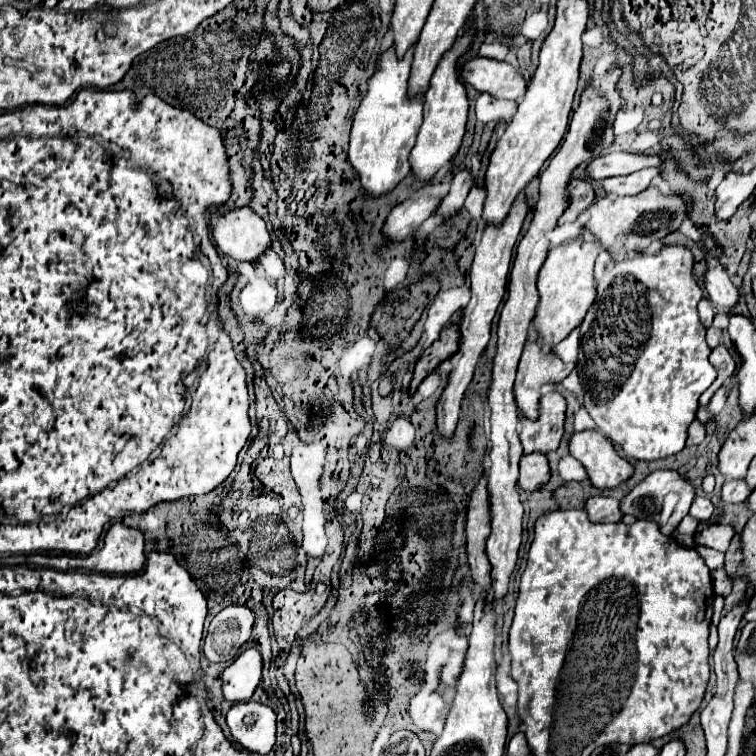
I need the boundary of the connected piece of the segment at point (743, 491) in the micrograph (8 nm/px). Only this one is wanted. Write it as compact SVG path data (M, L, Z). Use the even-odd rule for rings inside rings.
M743 479L739 481L727 481L721 489L721 501L723 503L743 503L749 497L751 489Z

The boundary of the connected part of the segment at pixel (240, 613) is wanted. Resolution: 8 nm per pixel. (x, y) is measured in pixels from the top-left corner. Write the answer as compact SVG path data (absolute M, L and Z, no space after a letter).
M241 605L225 607L217 613L205 635L203 653L209 663L233 661L241 645L251 637L253 611Z

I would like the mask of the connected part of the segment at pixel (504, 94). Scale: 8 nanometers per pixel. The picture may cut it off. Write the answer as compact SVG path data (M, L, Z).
M473 57L463 63L461 79L475 87L477 91L487 91L497 99L521 99L525 95L527 83L521 73L509 63L497 59Z

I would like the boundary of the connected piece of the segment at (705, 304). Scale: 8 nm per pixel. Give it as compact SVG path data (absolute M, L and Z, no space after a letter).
M703 299L699 303L699 319L701 319L701 323L703 323L705 329L711 327L711 323L713 323L713 309L709 307L709 299Z

